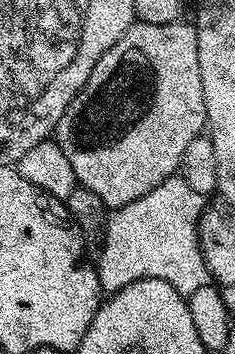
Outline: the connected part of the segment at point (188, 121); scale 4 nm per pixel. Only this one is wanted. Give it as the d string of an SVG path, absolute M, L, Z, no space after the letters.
M136 22L132 24L128 32L114 46L105 50L105 54L101 54L97 66L93 66L93 74L89 74L89 82L85 82L85 86L77 94L77 98L73 98L73 102L69 102L65 114L61 114L61 118L55 124L53 139L55 143L61 146L61 150L65 150L65 158L69 158L69 166L73 166L73 174L78 187L88 188L90 192L97 194L97 198L101 198L101 202L105 202L108 210L120 208L129 202L137 202L137 198L141 198L141 194L149 194L149 190L161 186L161 182L165 182L170 176L176 175L181 162L181 154L185 154L189 142L193 142L193 138L204 135L207 127L207 111L205 110L205 90L201 90L201 66L197 58L197 34L194 23L183 23L144 24Z

